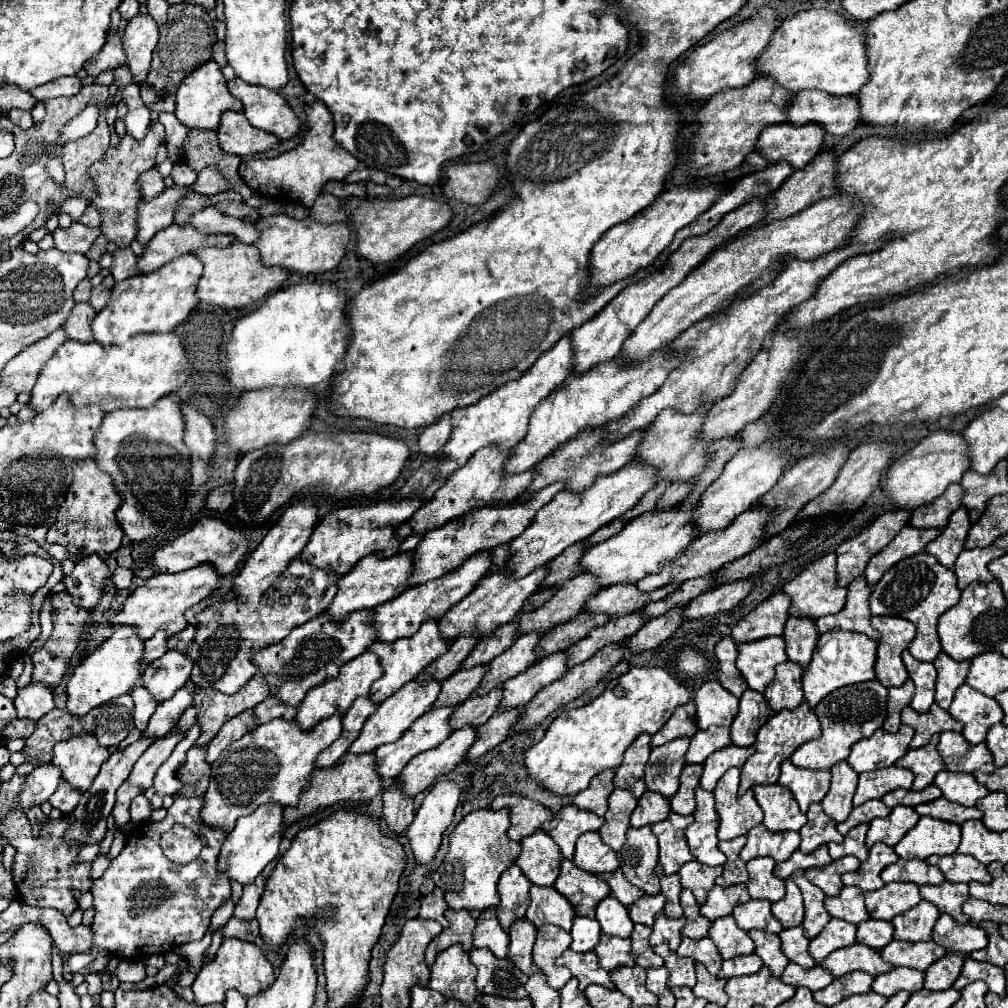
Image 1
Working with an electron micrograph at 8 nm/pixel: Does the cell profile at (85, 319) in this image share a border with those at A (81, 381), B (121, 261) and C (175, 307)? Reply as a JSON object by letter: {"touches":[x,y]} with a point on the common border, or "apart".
{"A":{"touches":[80,341]},"B":"apart","C":{"touches":[91,327]}}

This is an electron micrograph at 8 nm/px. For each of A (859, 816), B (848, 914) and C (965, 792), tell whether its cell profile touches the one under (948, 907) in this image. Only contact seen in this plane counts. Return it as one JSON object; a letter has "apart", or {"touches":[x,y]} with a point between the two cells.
{"A":"apart","B":"apart","C":"apart"}

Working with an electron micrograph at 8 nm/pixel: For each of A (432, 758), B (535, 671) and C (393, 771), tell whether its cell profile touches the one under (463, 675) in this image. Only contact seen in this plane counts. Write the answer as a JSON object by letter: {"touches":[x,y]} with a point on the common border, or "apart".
{"A":"apart","B":"apart","C":{"touches":[444,705]}}

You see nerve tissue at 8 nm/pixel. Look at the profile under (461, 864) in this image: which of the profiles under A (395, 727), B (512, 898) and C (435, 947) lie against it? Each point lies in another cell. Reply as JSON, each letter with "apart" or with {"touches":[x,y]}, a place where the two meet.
{"A":"apart","B":{"touches":[497,883]},"C":{"touches":[459,909]}}

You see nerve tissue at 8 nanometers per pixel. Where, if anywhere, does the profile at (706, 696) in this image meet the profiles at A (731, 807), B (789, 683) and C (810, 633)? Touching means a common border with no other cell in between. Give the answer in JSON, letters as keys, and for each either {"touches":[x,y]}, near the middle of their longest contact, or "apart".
{"A":"apart","B":"apart","C":"apart"}

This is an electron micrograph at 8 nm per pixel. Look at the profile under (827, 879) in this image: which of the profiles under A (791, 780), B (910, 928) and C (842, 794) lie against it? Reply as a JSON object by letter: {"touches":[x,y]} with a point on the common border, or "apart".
{"A":"apart","B":"apart","C":"apart"}

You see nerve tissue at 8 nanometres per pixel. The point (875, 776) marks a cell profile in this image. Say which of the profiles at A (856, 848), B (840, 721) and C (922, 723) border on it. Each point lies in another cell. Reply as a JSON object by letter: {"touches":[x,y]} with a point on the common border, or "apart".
{"A":"apart","B":"apart","C":"apart"}

